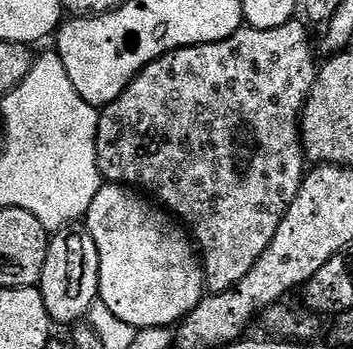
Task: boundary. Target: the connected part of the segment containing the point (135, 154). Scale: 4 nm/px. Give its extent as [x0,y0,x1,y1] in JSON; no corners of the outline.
[98,20,319,294]

